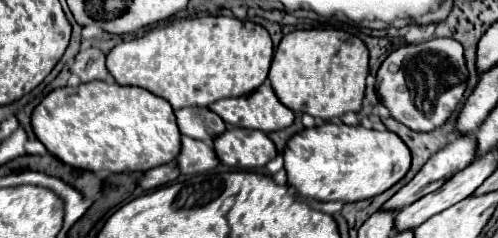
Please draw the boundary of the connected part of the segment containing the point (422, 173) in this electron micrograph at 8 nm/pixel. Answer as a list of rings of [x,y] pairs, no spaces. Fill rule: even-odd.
[[[468,135],[456,137],[444,149],[440,149],[418,173],[416,177],[404,185],[396,195],[392,195],[380,209],[384,211],[400,211],[406,205],[422,199],[424,195],[440,189],[450,177],[462,171],[468,163],[472,163],[476,155],[476,141]]]

